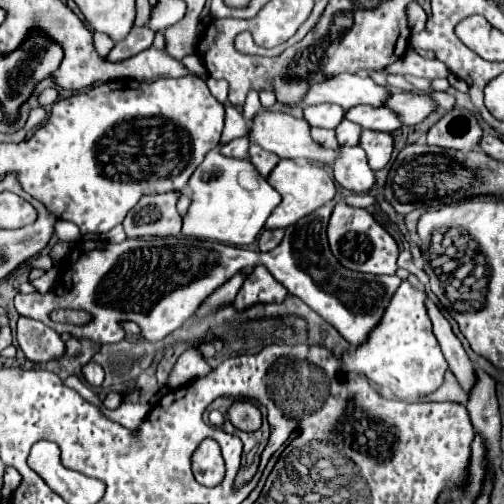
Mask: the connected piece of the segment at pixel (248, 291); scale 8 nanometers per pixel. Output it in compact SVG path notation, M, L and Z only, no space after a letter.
M257 265L253 273L247 277L233 304L238 312L257 303L283 303L287 299L287 289L275 281L275 277L267 271L267 267Z

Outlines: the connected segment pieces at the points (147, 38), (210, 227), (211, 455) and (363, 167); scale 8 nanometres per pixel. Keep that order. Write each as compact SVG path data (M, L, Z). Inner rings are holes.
M133 27L131 33L127 35L127 39L115 43L111 53L107 55L107 61L123 61L127 57L133 57L133 55L149 49L153 43L153 35L155 33L147 27Z
M217 149L207 153L203 163L195 169L195 173L189 179L191 205L183 215L185 237L219 241L233 247L245 247L257 239L267 217L281 203L281 195L261 175L255 175L255 189L245 189L239 183L239 173L243 171L253 171L253 165L249 161L225 157Z
M213 439L201 441L201 445L195 449L191 457L191 467L193 467L195 479L201 485L211 487L211 485L221 483L225 475L225 465L223 465L219 445Z
M339 147L333 163L335 181L353 193L365 193L375 185L375 175L367 165L365 151L357 147Z

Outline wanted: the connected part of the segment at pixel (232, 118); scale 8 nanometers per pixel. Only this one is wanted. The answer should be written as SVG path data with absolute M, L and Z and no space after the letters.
M225 115L225 129L221 135L221 145L235 139L235 137L245 137L247 135L247 121L243 115Z

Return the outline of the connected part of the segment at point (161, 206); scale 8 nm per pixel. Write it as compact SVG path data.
M179 193L143 195L123 219L127 237L179 237L181 215L175 209L177 195Z

